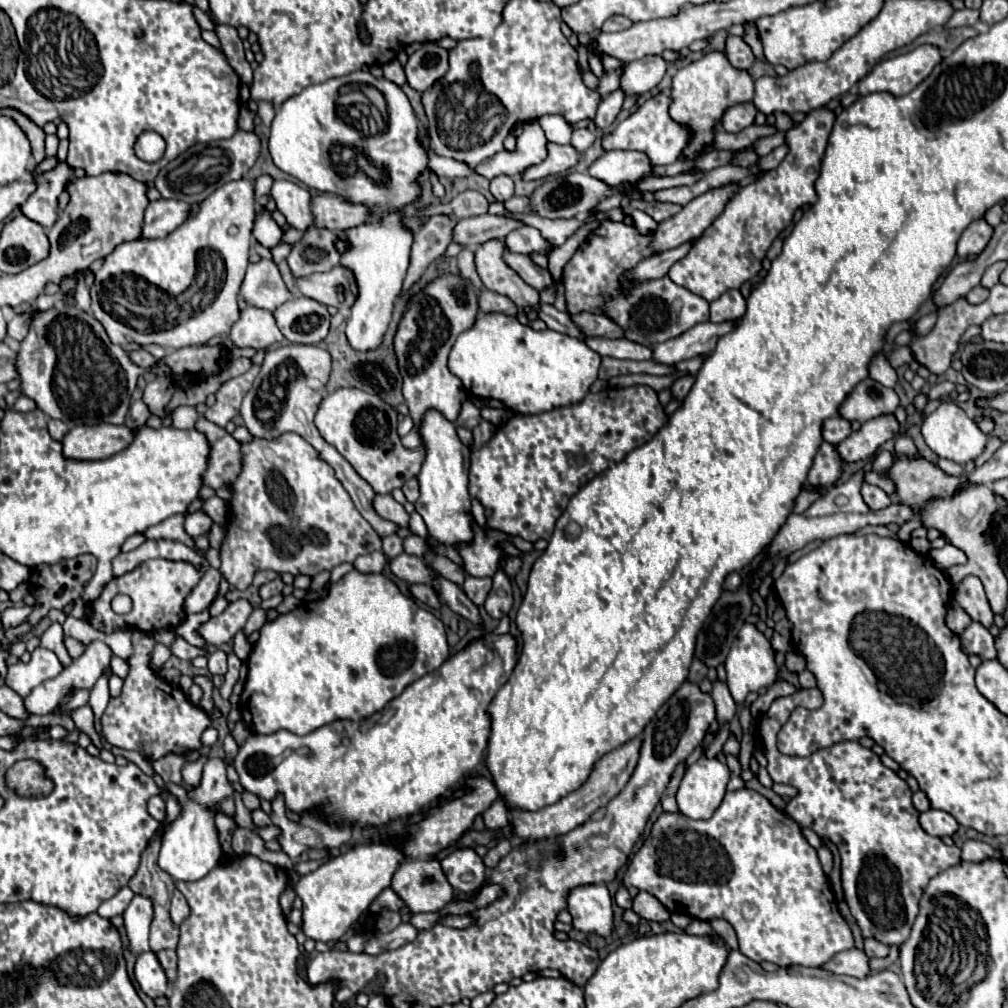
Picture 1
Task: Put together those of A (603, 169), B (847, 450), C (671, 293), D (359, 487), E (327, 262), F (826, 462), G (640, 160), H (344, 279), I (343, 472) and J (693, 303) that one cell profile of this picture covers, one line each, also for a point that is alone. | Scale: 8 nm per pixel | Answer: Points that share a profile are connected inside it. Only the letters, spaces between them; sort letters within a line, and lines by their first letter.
A G
B
C J
D I
E
F
H

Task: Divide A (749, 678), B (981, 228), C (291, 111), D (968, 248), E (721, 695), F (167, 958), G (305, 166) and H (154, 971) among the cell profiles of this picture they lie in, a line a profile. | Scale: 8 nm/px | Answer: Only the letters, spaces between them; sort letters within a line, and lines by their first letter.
A
B D
C G
E
F
H

